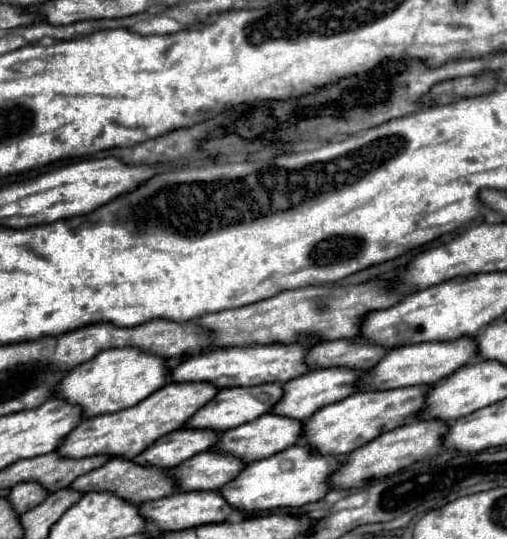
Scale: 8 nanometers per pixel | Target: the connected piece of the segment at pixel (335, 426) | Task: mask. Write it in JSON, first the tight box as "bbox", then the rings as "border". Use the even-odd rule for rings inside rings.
{"bbox":[305,386,429,456],"border":[[[405,386],[395,390],[363,390],[351,394],[341,402],[321,408],[309,420],[305,420],[305,440],[321,454],[347,456],[351,450],[365,446],[379,434],[391,432],[399,426],[405,426],[409,420],[415,420],[415,414],[419,414],[419,406],[423,406],[423,394],[427,394],[427,390],[429,386]]]}

